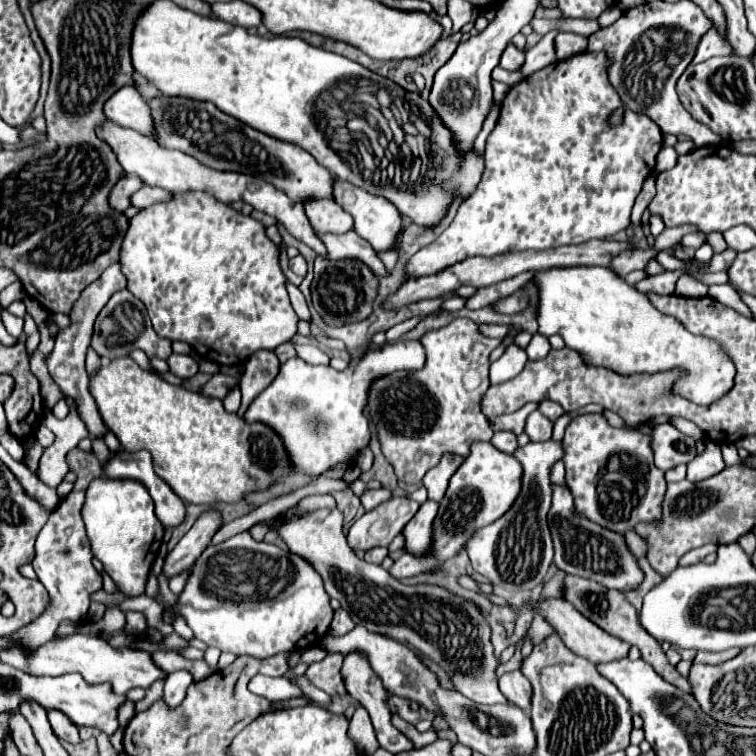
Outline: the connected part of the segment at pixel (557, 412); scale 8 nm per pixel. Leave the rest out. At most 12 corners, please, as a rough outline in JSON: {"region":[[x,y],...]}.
{"region":[[542,401],[538,411],[550,421],[564,415],[558,403]]}

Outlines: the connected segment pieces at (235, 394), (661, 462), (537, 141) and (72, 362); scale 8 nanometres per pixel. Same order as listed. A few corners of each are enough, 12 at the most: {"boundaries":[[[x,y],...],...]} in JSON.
{"boundaries":[[[240,389],[228,393],[224,407],[236,413],[240,407]],[[668,423],[654,427],[656,467],[668,471],[698,455],[696,439]],[[604,53],[510,89],[484,173],[406,279],[608,239],[662,131]],[[120,265],[88,285],[72,325],[56,337],[48,369],[90,437],[106,425],[84,369],[96,315],[126,287]]]}

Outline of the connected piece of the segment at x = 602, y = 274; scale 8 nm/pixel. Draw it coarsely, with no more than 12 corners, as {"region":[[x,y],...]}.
{"region":[[608,267],[536,275],[538,333],[618,375],[680,369],[728,395],[736,367]]}

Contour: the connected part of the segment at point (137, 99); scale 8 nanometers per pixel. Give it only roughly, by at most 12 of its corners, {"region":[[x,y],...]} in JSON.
{"region":[[122,87],[104,117],[154,139],[150,109],[134,87]]}

